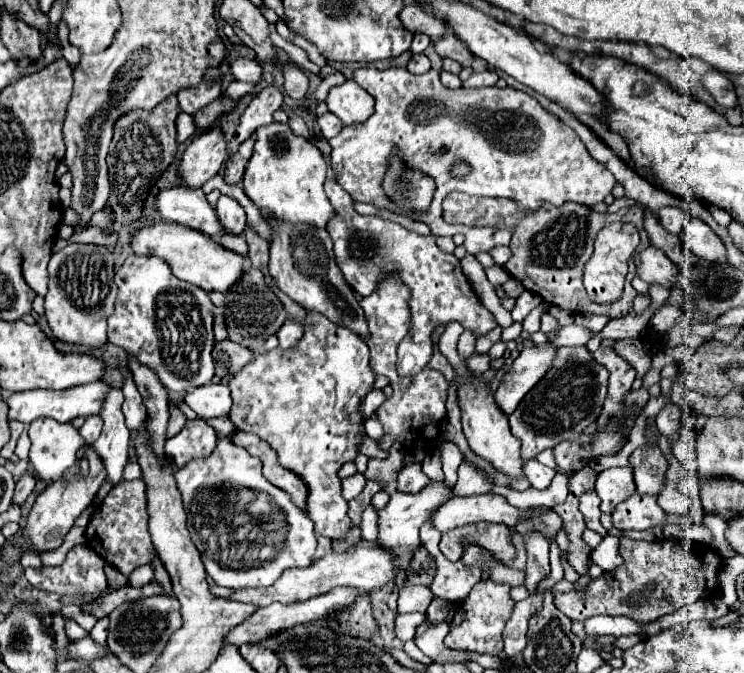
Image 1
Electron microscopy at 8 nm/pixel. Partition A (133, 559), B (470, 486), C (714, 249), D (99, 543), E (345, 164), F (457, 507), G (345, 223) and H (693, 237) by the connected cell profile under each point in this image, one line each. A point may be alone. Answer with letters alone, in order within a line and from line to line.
A D
B
C H
E
F
G

